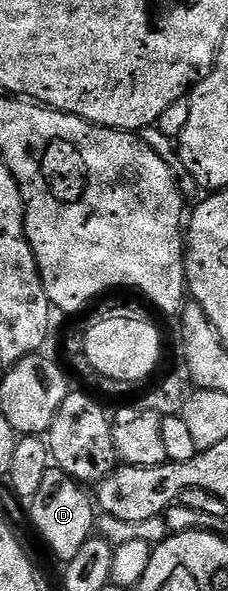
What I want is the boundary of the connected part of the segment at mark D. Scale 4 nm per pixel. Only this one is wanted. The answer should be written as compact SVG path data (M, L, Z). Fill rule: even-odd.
M50 466L44 474L40 490L29 501L30 516L34 519L34 528L42 535L42 540L62 559L69 562L80 554L80 546L88 542L96 528L96 504L85 487L63 472L57 466Z

